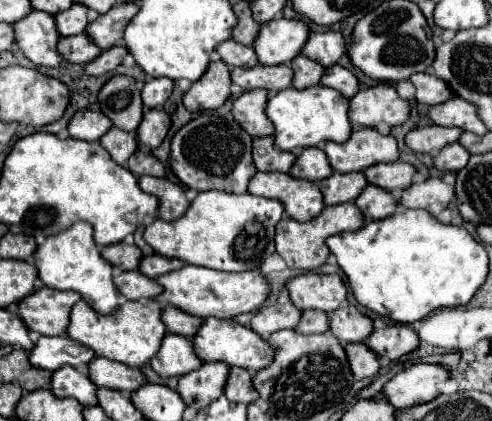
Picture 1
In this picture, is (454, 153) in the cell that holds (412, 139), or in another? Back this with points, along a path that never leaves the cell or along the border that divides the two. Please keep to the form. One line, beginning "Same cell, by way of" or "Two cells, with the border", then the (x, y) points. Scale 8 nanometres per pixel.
Two cells, with the border (434, 156), (436, 155), (436, 153), (439, 153), (443, 148), (446, 148), (449, 144), (454, 144), (459, 141)

